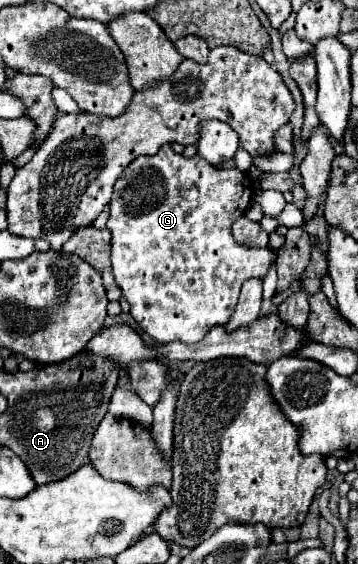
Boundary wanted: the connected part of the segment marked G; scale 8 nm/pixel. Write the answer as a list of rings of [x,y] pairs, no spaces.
[[[164,144],[154,156],[138,156],[134,162],[128,164],[128,168],[116,180],[114,194],[112,194],[112,200],[110,200],[110,218],[108,218],[108,226],[106,226],[112,234],[110,246],[112,246],[114,278],[116,278],[116,284],[122,288],[122,298],[126,298],[128,304],[130,304],[132,318],[138,322],[142,332],[148,334],[158,344],[170,344],[170,342],[196,344],[196,342],[200,342],[208,334],[210,328],[224,326],[224,322],[228,322],[230,314],[236,308],[242,282],[248,280],[248,278],[264,280],[264,276],[268,274],[270,266],[276,260],[276,252],[272,248],[246,248],[246,246],[238,244],[232,236],[232,224],[234,224],[236,218],[246,214],[246,210],[252,204],[252,194],[254,194],[254,190],[252,190],[252,180],[248,178],[248,174],[244,174],[240,170],[218,170],[218,168],[210,166],[208,162],[204,162],[204,158],[200,158],[198,154],[192,156],[192,158],[186,158],[182,154],[176,154],[170,144]]]

